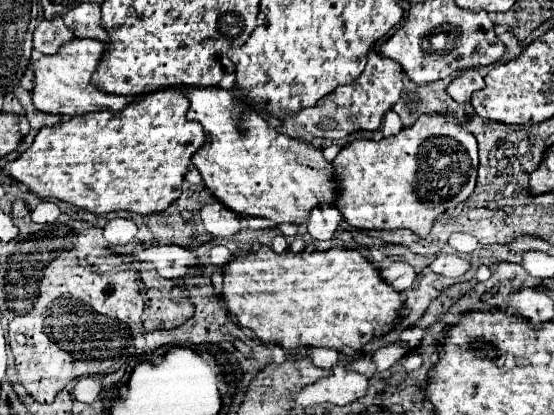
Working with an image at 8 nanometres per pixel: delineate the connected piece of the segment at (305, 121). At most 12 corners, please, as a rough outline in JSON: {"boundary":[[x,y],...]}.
{"boundary":[[368,54],[364,72],[282,122],[312,142],[378,130],[402,68]]}

